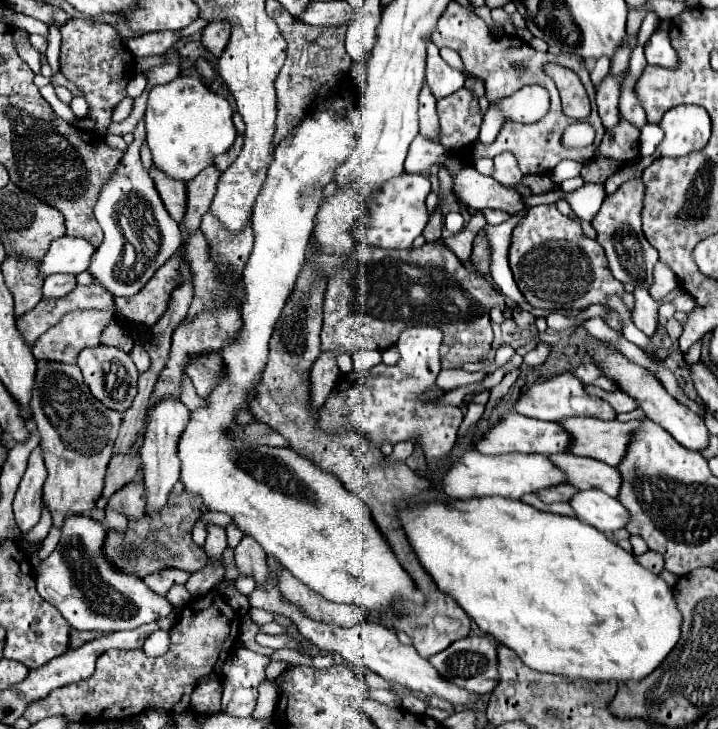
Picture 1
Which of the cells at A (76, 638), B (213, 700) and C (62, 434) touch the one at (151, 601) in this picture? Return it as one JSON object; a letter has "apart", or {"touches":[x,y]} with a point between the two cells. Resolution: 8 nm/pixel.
{"A":{"touches":[86,630]},"B":"apart","C":{"touches":[72,513]}}

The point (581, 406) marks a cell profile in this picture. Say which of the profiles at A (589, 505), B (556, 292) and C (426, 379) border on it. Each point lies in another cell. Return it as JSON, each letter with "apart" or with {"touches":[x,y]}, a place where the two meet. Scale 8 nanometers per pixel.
{"A":"apart","B":"apart","C":"apart"}

